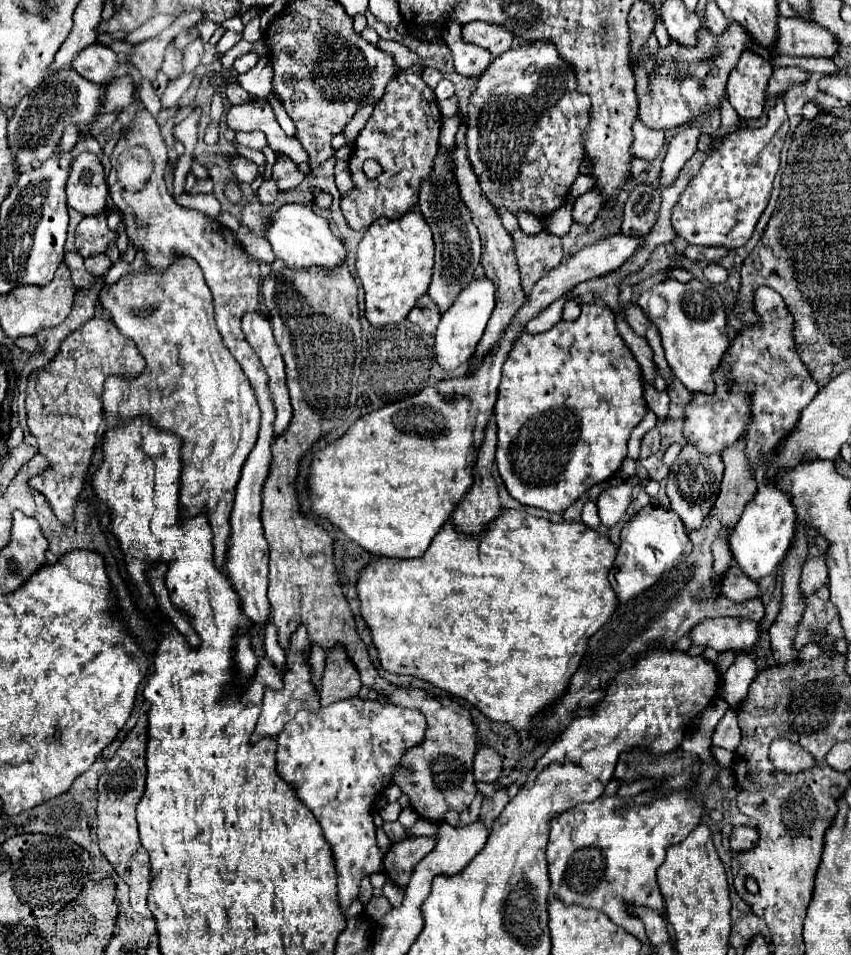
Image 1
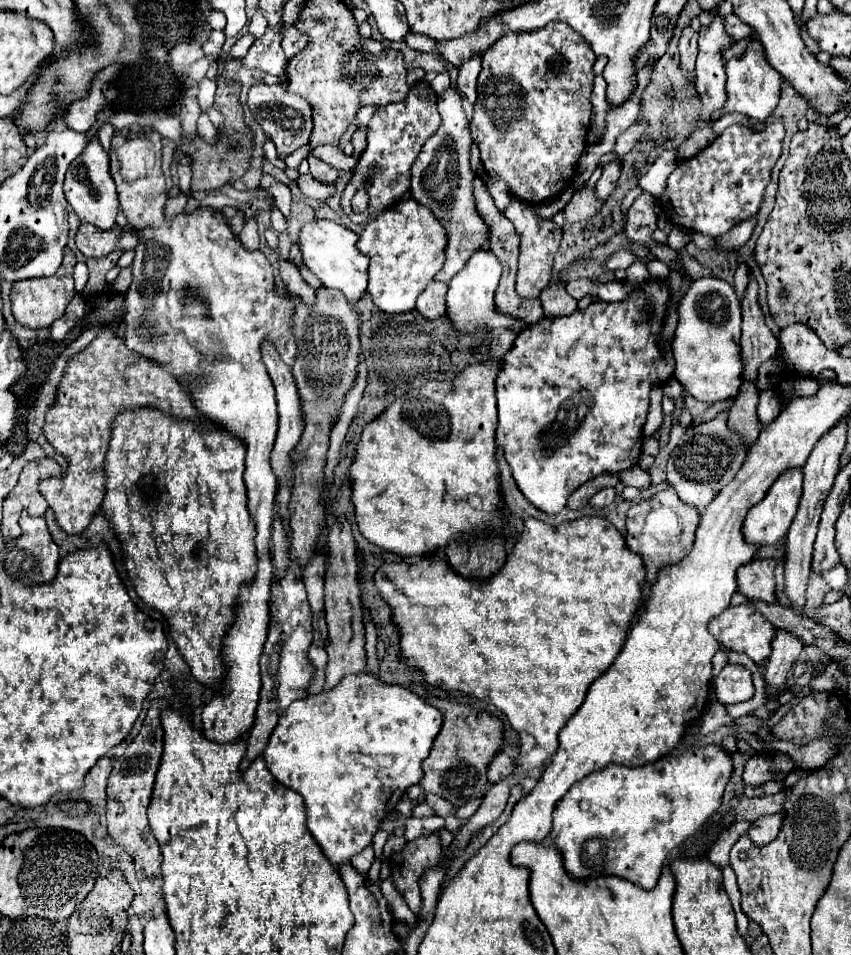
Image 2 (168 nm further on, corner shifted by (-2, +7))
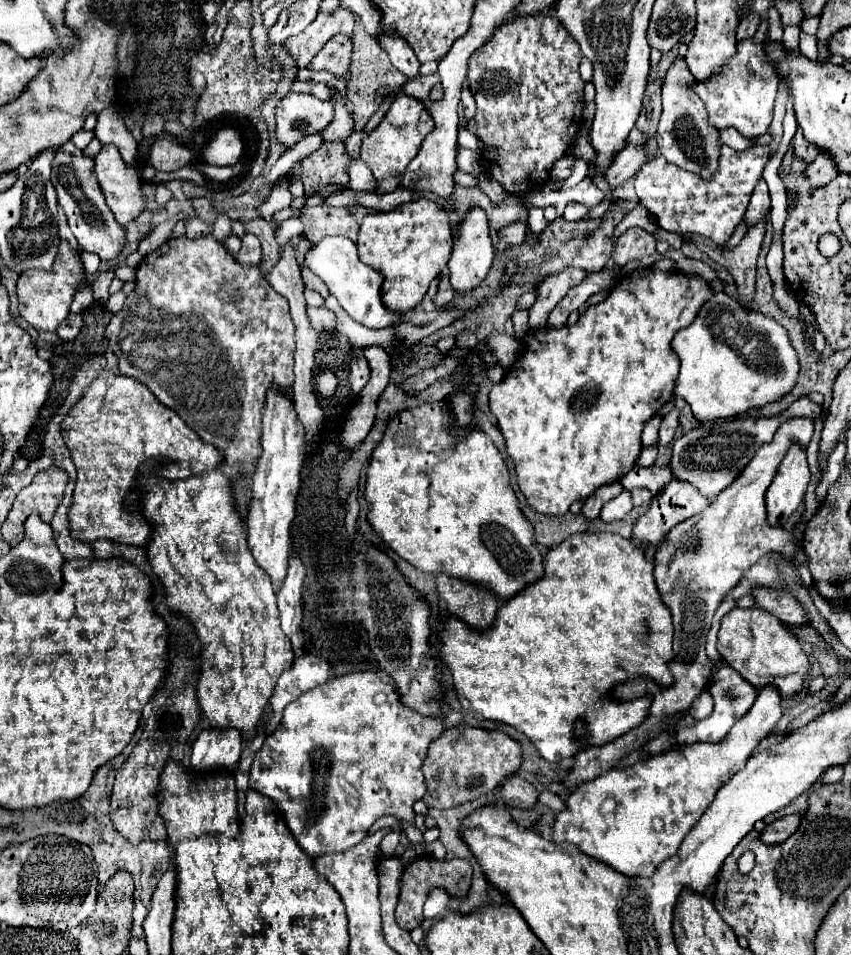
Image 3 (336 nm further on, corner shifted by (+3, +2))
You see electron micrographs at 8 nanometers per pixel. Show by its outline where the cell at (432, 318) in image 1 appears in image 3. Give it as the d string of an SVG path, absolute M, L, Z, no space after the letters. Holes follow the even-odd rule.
M441 273L441 281L439 281L439 289L437 289L437 295L431 299L433 305L437 309L443 309L445 305L449 305L453 301L455 293L451 293L451 285L447 281L447 273Z

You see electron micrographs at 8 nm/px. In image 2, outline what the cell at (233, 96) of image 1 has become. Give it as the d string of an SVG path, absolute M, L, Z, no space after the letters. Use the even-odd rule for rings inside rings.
M256 84L250 88L248 92L248 108L252 110L254 118L262 124L264 132L272 138L272 142L276 144L276 152L278 158L286 158L288 154L292 154L296 148L308 144L308 138L312 134L312 106L302 98L296 96L288 90L284 90L282 86L266 86L266 84ZM268 110L266 116L258 116L264 114Z

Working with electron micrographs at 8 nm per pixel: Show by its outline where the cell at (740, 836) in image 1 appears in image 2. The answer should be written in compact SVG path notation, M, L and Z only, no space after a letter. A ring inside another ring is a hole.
M772 814L772 816L764 816L764 818L756 820L756 822L750 826L750 830L748 830L750 840L752 840L754 844L758 844L758 846L770 844L770 842L778 836L778 832L780 832L780 828L782 828L782 818L784 818L782 814Z

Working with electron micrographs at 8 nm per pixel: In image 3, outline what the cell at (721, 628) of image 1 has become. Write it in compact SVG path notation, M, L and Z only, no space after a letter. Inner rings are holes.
M733 607L721 619L717 651L751 685L755 687L775 685L783 697L789 697L801 691L809 675L809 659L801 643L785 629L785 625L777 617L757 607L751 607L751 609Z

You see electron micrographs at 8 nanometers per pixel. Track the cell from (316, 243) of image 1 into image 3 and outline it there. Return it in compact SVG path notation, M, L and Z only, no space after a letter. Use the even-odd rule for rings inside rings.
M341 235L339 237L323 237L319 243L309 247L309 251L305 253L303 267L311 269L329 287L331 295L339 301L339 305L347 311L347 315L353 321L357 321L365 327L381 329L381 327L393 325L399 319L397 313L393 313L393 311L385 309L385 305L381 305L379 287L383 283L383 275L359 261L355 243L349 237L341 237Z

